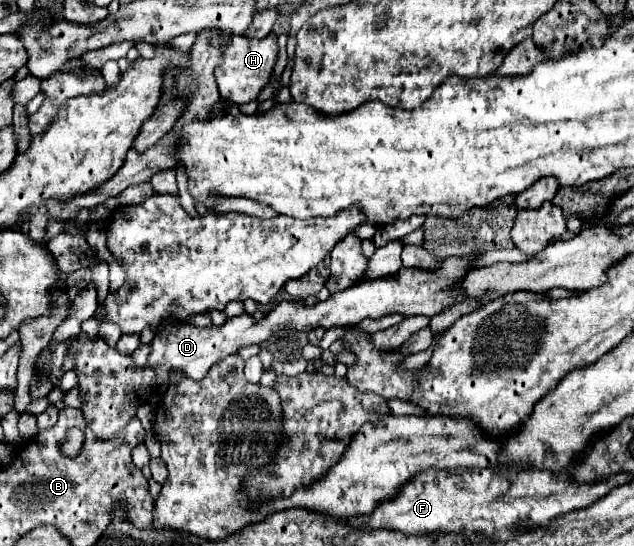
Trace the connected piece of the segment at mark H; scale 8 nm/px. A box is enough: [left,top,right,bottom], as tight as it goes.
[216,35,278,105]

